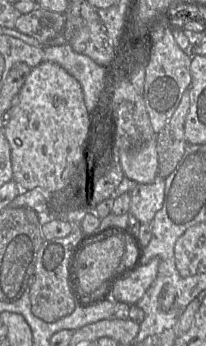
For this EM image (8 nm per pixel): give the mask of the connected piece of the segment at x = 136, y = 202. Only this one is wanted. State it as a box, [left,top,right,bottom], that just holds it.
[129,175,165,224]

